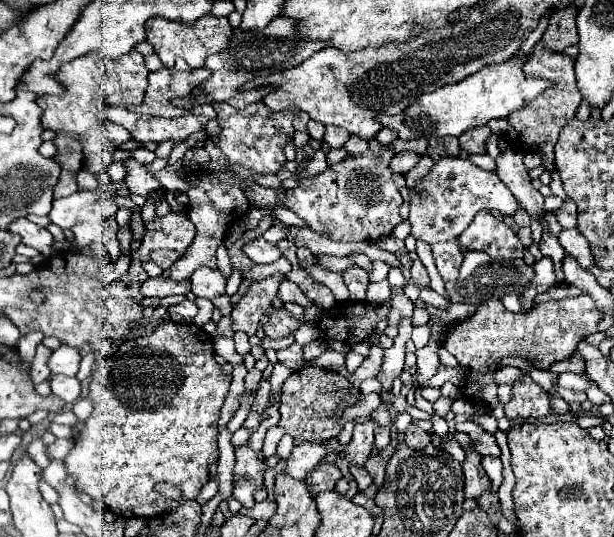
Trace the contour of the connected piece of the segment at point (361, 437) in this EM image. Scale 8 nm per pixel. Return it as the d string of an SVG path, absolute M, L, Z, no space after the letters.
M367 420L363 424L355 424L355 430L353 430L353 438L351 442L345 446L343 450L343 458L335 462L335 466L341 470L341 474L345 478L351 480L351 474L349 474L349 464L355 462L357 466L363 466L365 460L369 458L371 450L373 450L373 440L375 440L375 428L379 424L373 422L373 420Z

